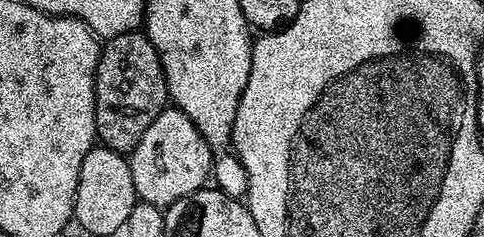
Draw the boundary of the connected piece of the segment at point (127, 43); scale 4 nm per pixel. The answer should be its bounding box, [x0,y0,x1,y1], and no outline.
[95,30,168,153]

